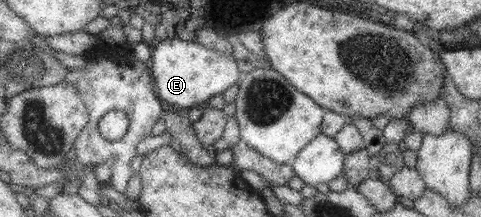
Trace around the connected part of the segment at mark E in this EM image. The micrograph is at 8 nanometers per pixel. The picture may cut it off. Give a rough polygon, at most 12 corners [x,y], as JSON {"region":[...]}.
{"region":[[154,42],[166,107],[195,108],[237,84],[233,56],[195,42]]}

